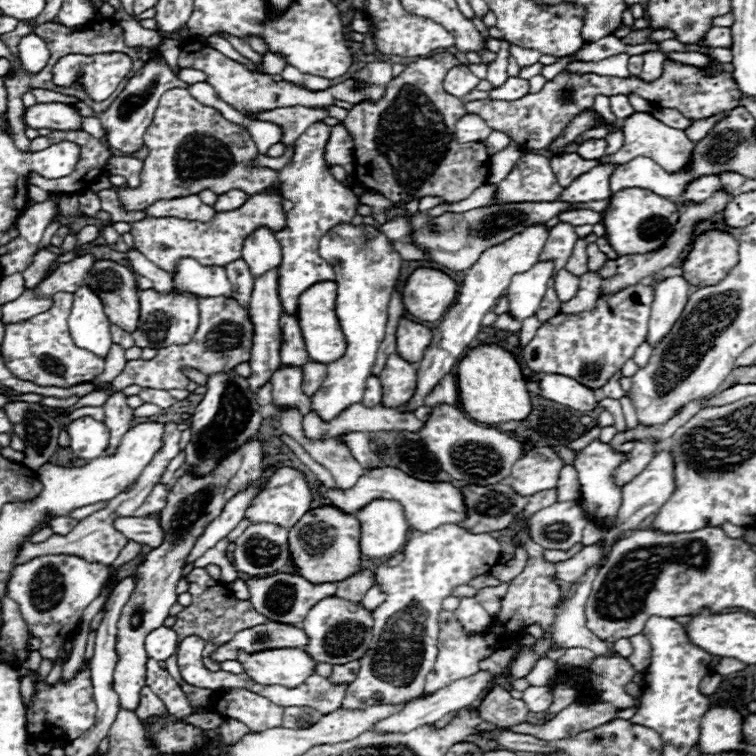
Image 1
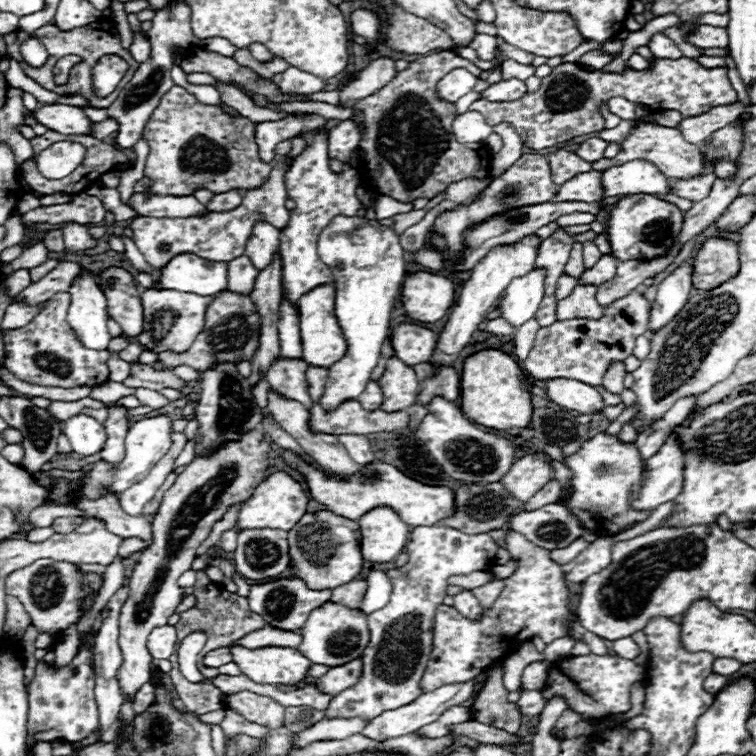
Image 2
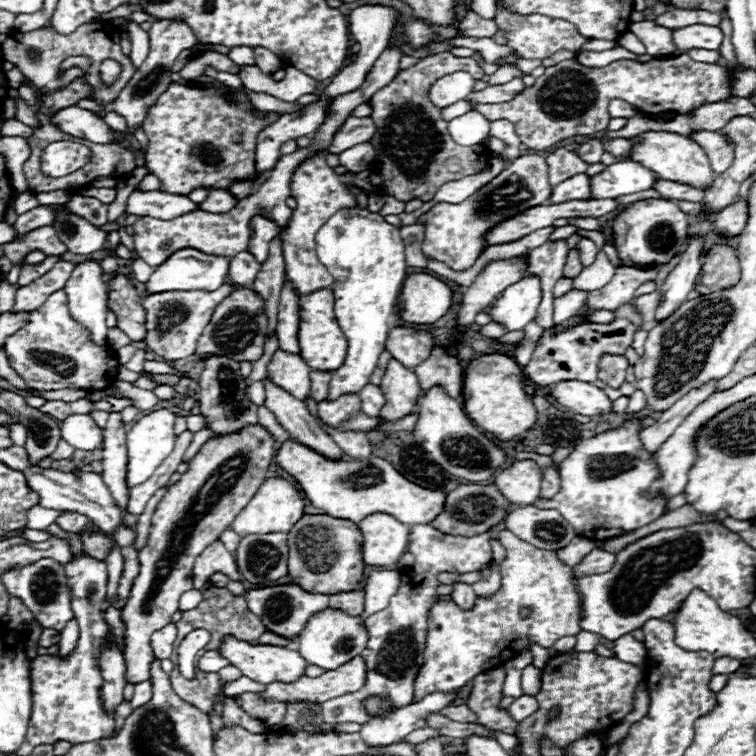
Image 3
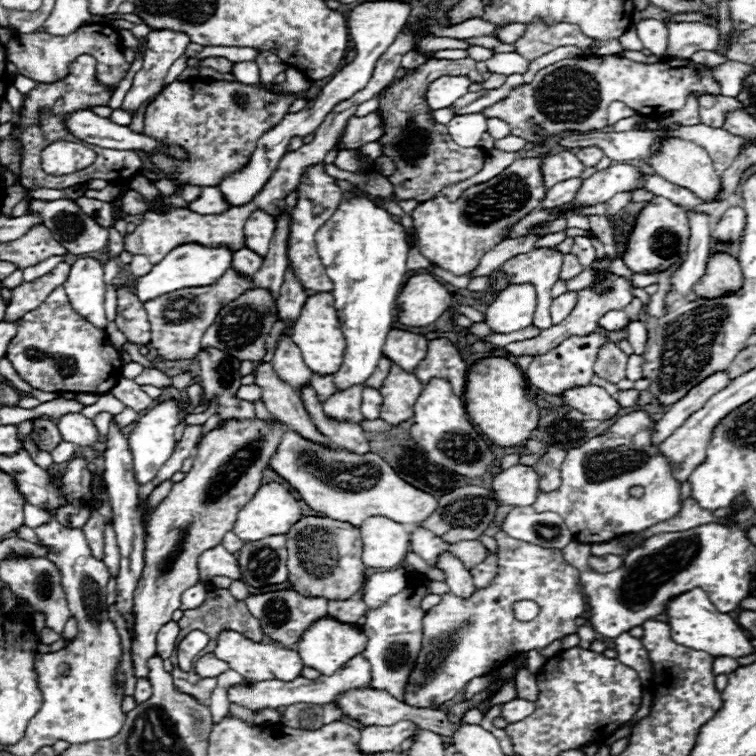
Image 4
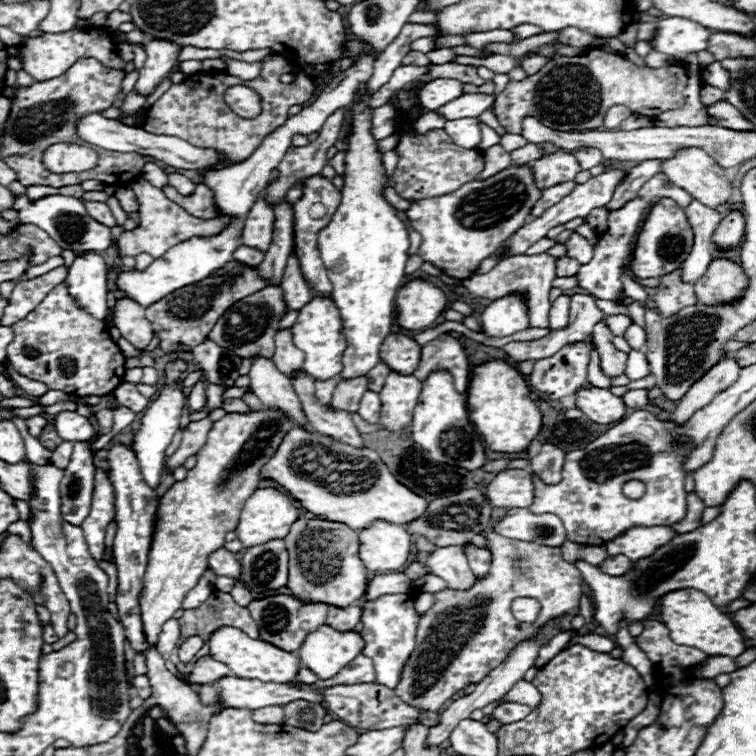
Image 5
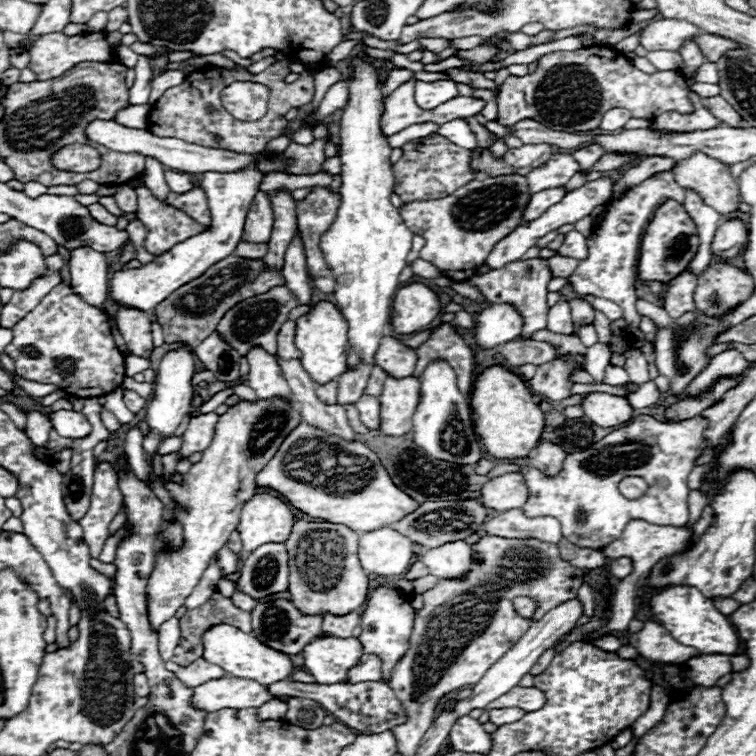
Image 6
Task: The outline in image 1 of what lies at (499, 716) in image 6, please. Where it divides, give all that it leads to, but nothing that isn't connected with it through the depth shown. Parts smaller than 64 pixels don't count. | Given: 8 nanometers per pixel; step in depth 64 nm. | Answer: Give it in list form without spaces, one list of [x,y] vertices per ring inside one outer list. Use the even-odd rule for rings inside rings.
[[[530,686],[522,694],[524,694],[522,700],[528,704],[530,712],[544,712],[552,704],[552,688],[548,686],[542,686],[542,688]]]

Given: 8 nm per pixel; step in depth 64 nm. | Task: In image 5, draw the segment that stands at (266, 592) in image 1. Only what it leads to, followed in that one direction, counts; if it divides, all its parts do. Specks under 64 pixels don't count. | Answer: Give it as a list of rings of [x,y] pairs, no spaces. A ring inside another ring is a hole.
[[[280,594],[280,596],[268,596],[264,600],[254,600],[248,606],[248,610],[250,610],[252,620],[256,620],[256,626],[258,626],[258,632],[260,632],[260,640],[264,640],[264,642],[268,642],[268,644],[272,644],[272,646],[276,646],[280,650],[296,652],[304,644],[306,636],[326,622],[328,606],[326,604],[304,606],[294,596]]]

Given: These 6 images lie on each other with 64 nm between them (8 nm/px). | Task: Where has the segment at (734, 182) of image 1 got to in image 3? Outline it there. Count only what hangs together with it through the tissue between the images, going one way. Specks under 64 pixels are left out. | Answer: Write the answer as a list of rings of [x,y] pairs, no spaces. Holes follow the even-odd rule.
[[[698,130],[690,136],[696,144],[700,144],[712,164],[712,170],[716,174],[722,174],[724,170],[730,168],[734,156],[734,142],[720,132],[710,132],[710,130]]]

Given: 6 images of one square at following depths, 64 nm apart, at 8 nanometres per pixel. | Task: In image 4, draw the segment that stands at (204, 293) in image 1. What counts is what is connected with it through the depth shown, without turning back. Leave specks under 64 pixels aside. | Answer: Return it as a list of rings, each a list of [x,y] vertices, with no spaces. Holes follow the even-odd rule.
[[[182,244],[180,248],[168,252],[168,256],[160,260],[160,264],[154,264],[146,276],[136,278],[132,288],[140,302],[148,302],[180,288],[212,284],[224,274],[230,262],[232,262],[232,252],[228,252],[228,248],[200,248],[200,244]]]

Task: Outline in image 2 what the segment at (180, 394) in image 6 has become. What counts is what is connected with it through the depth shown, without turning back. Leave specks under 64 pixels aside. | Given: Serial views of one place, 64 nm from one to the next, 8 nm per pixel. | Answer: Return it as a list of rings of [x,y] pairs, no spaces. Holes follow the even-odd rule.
[[[164,414],[160,416],[150,416],[150,418],[144,418],[144,420],[138,420],[126,434],[126,440],[124,440],[124,446],[126,446],[126,456],[122,460],[122,464],[112,470],[104,460],[96,462],[94,470],[88,472],[88,484],[86,484],[86,490],[84,494],[88,498],[96,498],[100,496],[100,488],[106,488],[110,492],[124,492],[126,488],[130,488],[132,484],[144,480],[144,476],[148,476],[148,472],[154,468],[154,464],[170,450],[172,446],[172,440],[170,440],[170,432],[172,432],[172,420]]]

